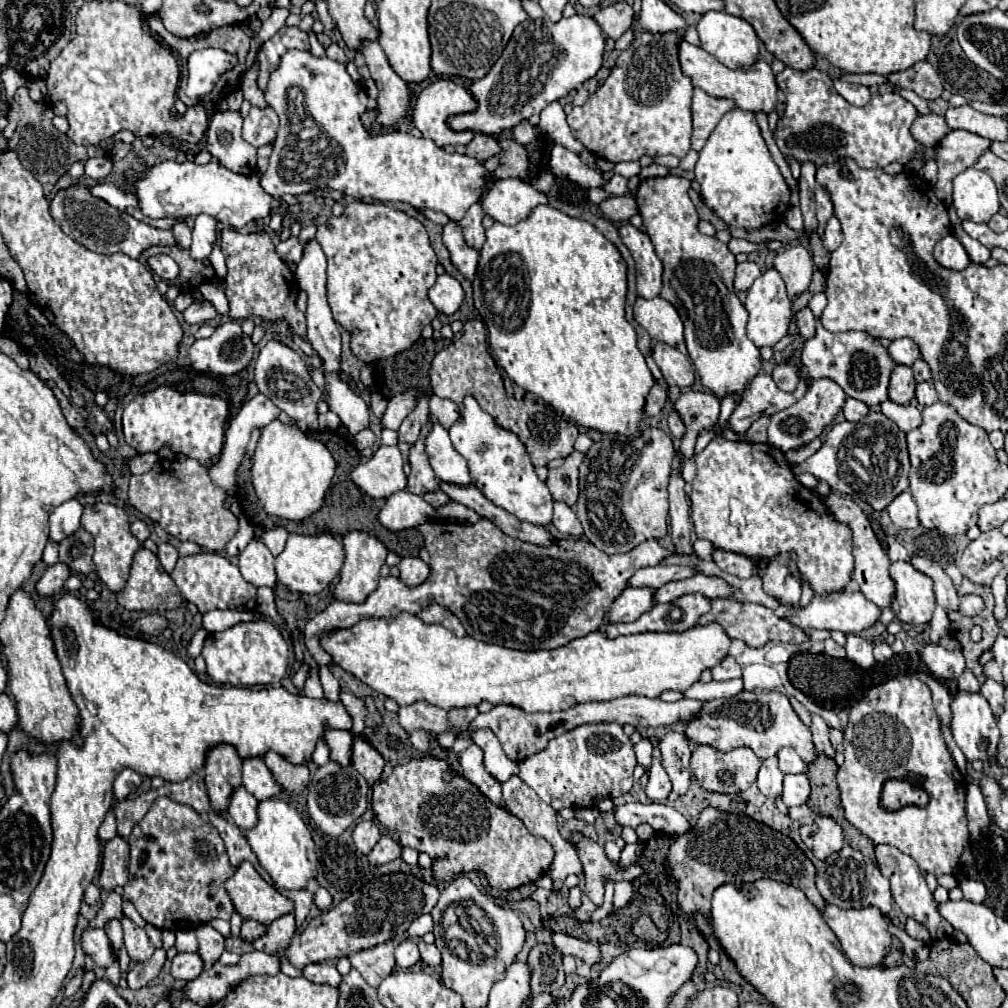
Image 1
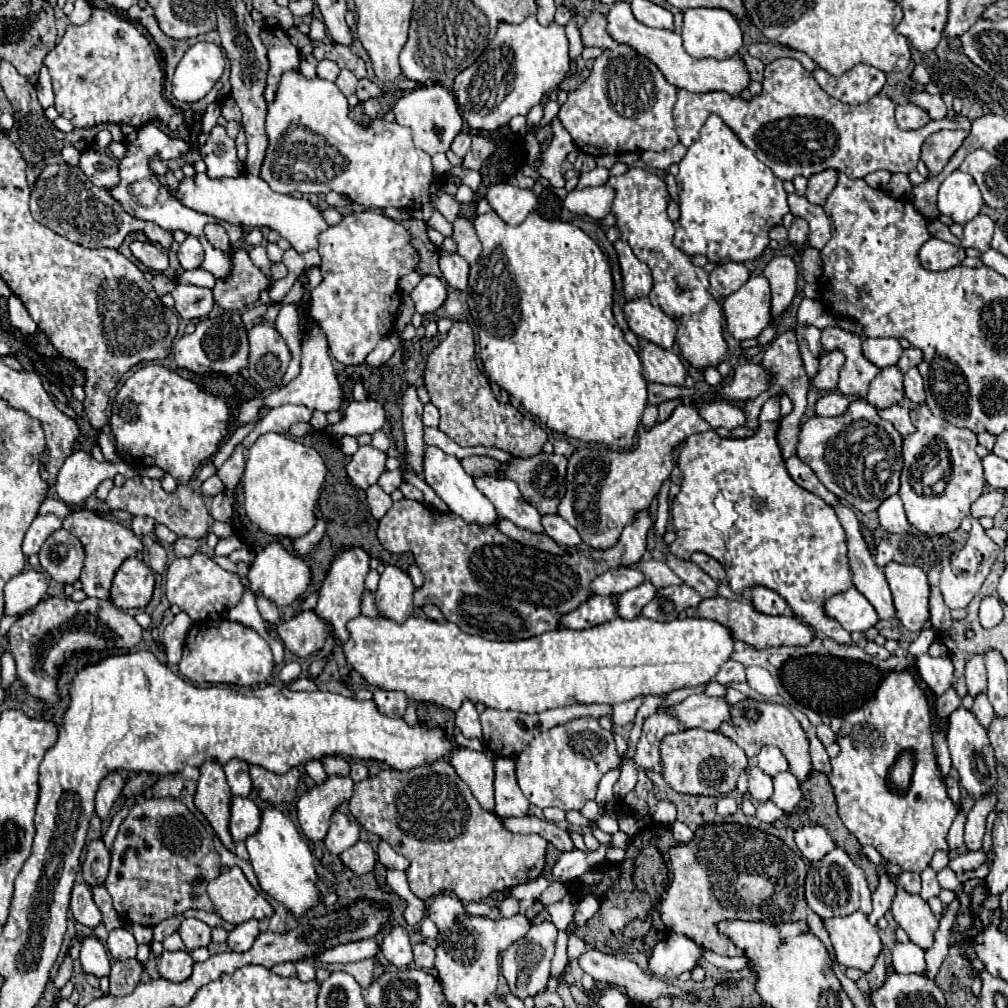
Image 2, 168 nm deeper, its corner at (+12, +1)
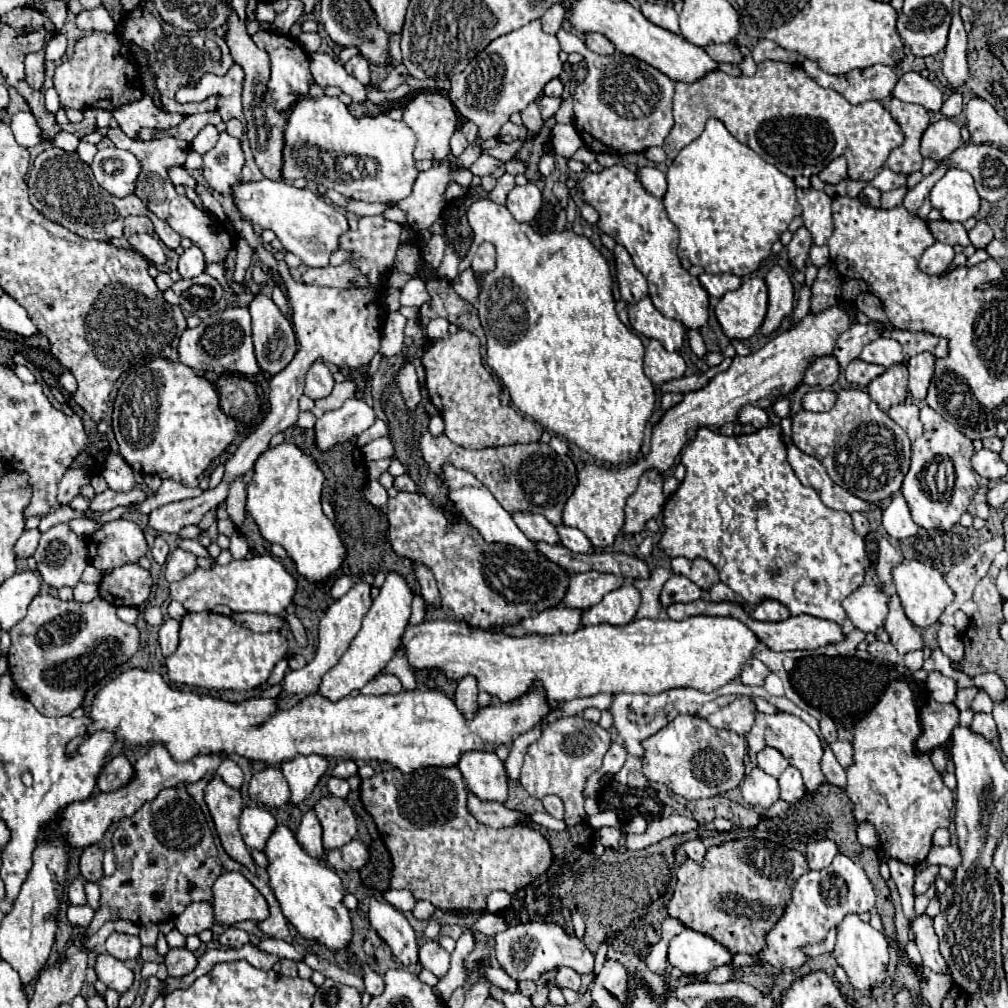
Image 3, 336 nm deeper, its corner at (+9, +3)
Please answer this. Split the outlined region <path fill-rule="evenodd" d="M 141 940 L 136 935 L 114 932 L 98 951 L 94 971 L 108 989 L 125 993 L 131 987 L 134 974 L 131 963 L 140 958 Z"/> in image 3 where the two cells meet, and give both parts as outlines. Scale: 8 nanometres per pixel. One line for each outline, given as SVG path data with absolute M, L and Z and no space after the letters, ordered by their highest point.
M114 932L109 935L102 950L119 961L131 964L140 958L141 948L142 943L138 936Z
M103 950L98 951L94 969L97 978L103 981L108 989L114 989L118 993L128 991L134 980L129 963L119 961Z

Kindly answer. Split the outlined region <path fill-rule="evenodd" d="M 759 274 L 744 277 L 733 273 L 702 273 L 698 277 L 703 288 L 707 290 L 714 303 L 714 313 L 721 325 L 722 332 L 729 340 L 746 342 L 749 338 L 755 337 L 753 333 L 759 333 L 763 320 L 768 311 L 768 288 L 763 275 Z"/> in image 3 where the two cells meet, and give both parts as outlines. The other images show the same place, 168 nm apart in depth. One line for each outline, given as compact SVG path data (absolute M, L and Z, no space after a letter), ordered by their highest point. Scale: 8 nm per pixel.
M702 273L698 277L699 282L703 285L703 288L707 290L707 294L710 295L712 300L717 300L723 297L725 293L729 291L736 291L742 285L743 278L733 273Z
M763 275L744 277L736 291L729 291L714 303L714 313L729 340L746 342L759 333L768 311L768 288Z

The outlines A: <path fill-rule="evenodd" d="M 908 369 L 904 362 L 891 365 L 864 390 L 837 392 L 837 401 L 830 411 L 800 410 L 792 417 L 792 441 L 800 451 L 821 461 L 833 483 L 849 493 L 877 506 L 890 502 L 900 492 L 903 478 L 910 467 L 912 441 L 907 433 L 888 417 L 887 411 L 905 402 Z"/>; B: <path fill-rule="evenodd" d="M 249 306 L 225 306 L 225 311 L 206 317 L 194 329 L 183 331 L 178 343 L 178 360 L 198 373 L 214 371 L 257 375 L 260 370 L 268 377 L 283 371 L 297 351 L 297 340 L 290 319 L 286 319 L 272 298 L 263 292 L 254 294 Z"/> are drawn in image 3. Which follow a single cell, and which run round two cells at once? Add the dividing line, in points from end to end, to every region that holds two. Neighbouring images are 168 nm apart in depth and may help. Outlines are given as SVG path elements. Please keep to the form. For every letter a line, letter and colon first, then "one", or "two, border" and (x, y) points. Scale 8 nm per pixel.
A: two, border (865, 389), (870, 398), (886, 412)
B: two, border (248, 307), (248, 313), (251, 317), (253, 354), (260, 369)

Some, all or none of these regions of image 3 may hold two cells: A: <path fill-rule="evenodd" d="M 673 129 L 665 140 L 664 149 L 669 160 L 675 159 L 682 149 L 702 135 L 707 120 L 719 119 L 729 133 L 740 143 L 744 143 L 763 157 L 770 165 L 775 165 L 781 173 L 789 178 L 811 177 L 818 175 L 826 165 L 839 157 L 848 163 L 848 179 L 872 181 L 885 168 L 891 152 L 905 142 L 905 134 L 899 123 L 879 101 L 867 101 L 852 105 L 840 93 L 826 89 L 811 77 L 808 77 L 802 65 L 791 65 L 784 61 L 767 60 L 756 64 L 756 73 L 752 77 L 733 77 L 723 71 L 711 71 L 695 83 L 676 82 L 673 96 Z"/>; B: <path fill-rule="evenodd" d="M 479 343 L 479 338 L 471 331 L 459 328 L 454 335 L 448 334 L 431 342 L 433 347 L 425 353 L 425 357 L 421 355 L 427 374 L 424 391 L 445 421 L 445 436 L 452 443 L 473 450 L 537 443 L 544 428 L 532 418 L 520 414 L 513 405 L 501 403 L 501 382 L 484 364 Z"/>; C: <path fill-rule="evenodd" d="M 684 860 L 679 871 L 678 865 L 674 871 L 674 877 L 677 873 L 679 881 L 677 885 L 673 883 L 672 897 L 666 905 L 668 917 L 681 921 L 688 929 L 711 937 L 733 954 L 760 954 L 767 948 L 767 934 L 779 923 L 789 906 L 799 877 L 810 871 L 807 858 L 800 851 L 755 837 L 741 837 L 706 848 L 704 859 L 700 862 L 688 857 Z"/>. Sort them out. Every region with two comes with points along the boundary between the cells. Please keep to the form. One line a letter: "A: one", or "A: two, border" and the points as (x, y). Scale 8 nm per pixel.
A: one
B: one
C: one

